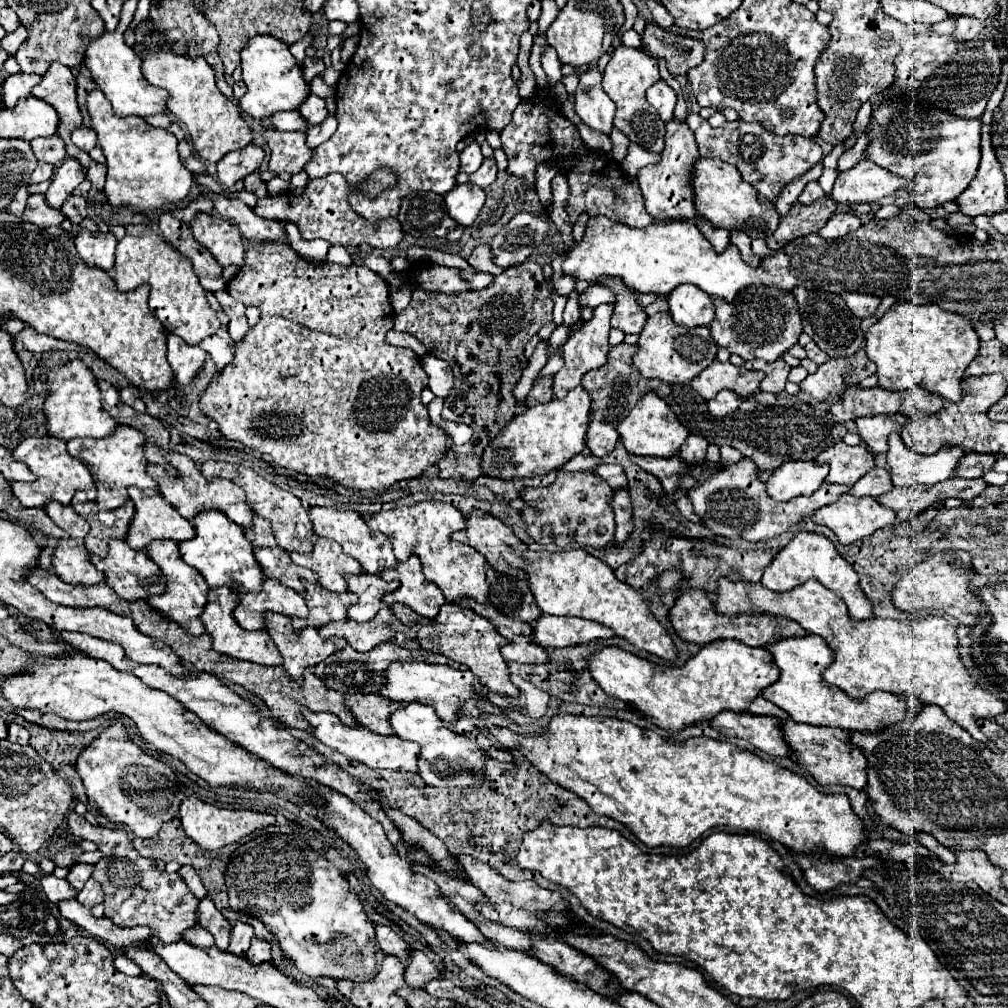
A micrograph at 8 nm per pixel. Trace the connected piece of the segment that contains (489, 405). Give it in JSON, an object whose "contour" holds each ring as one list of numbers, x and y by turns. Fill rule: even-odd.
{"contour":[[522,262,518,266,510,266,500,276,496,276,494,284,484,290,474,290,458,296,446,296,446,294,426,294,424,290,414,290,412,300,406,310,398,312,394,316,394,330,408,332,416,336,426,348,428,354,446,360,454,370,454,388,450,396,444,402,442,416,452,422,464,422,474,430,474,436,464,446,454,446,452,462,450,464,450,452,438,462,440,478,478,478,482,474,480,460,484,448,490,444,496,434,500,434,510,420,516,416,518,402,514,398,514,388,528,366,528,360,524,358,524,346,526,342,544,326,552,322,552,300,548,292,548,284,542,278,542,266,536,262]]}

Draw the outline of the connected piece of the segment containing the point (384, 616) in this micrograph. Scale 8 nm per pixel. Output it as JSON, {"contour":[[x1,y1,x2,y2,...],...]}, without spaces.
{"contour":[[382,608,378,610,378,614,370,620,370,622,354,622,354,620,344,620,344,622,330,622,326,626,320,628,322,636,342,636,346,638,346,642,358,650,358,652,368,652,374,646,378,646,380,642,392,640,396,632,408,632,410,638,416,638,416,632,410,630,408,626,404,626,390,608]]}

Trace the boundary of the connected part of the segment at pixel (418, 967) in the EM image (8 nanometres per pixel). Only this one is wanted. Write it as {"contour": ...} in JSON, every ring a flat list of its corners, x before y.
{"contour":[[410,950,410,958,406,964,404,980,410,988,422,988,428,980,438,978,440,972,438,968,428,960,428,956,420,950]]}

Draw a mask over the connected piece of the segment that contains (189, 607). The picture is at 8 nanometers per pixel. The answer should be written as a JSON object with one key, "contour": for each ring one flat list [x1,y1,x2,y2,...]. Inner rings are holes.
{"contour":[[150,542,150,546,146,546,146,554,158,564,162,580,164,580,164,592,162,594,150,594,146,600,150,606,154,606,154,610,158,610,162,616,178,622,186,632,200,636,204,634,204,626,198,620,198,614,202,612,204,604,206,604,206,580,198,574,198,570,194,570,192,566,186,566,186,562,182,560,180,552,178,552,178,544,176,542]]}

